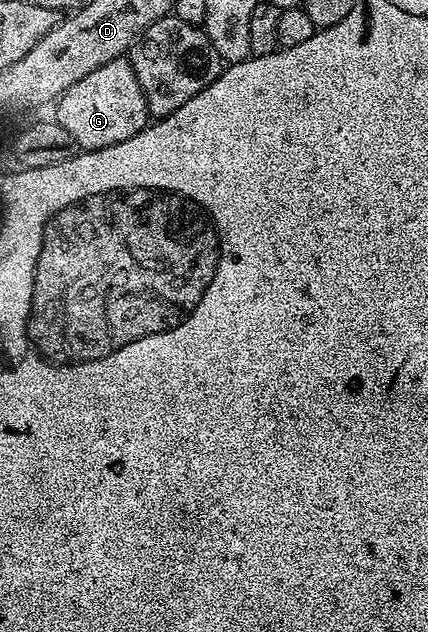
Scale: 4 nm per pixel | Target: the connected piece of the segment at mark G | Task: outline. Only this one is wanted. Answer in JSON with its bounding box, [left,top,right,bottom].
[56,58,151,151]

